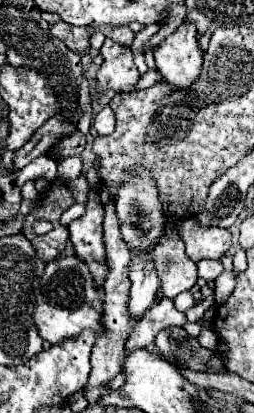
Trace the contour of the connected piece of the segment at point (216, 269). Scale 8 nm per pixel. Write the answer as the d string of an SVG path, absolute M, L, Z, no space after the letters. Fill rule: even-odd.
M202 260L202 262L198 262L198 276L204 278L204 280L216 280L222 270L224 268L222 268L220 260Z

